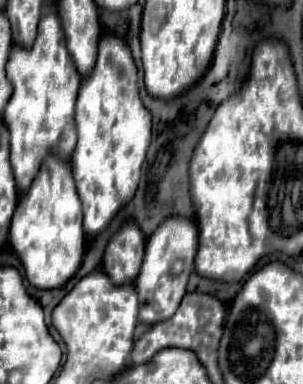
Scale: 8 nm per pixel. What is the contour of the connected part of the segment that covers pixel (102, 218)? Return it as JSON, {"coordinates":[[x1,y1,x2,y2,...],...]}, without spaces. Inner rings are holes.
{"coordinates":[[113,33,101,37,95,69,91,69,91,73,81,81,75,123,77,145,71,155,71,167,79,199,83,203,85,233,95,237,135,195,141,177,141,165,151,141,151,115,139,97,133,55,127,43]]}

